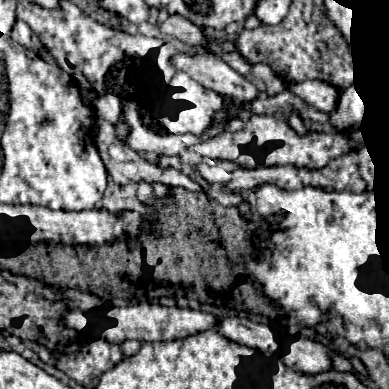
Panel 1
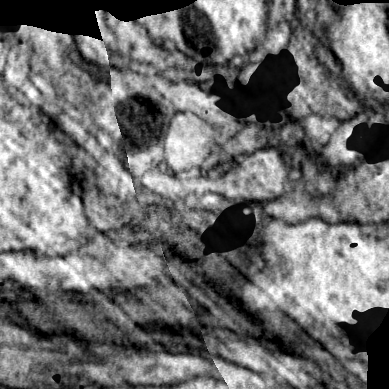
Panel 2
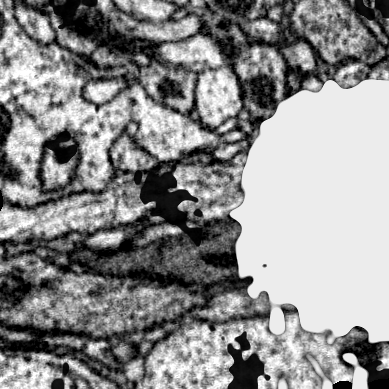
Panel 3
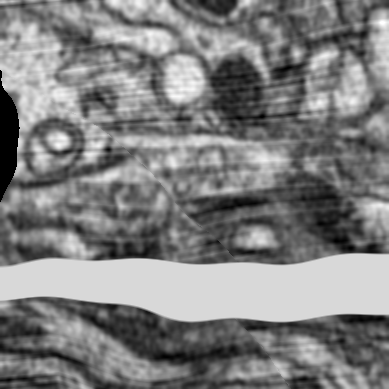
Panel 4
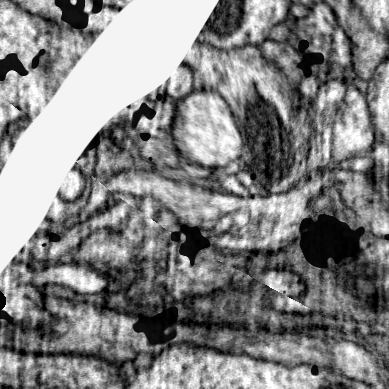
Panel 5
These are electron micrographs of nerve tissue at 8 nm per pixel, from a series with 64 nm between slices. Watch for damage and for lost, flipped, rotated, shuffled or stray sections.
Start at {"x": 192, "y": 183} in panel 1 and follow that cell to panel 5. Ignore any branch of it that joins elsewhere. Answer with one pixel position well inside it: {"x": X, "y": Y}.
{"x": 108, "y": 156}

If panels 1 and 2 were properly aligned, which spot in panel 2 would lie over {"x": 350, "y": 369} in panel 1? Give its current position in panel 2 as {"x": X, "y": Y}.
{"x": 330, "y": 381}

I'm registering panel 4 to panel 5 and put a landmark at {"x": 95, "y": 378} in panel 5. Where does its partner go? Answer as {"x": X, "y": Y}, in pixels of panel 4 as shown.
{"x": 82, "y": 387}

